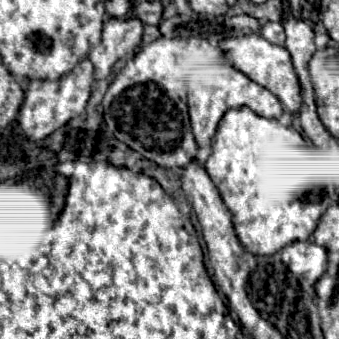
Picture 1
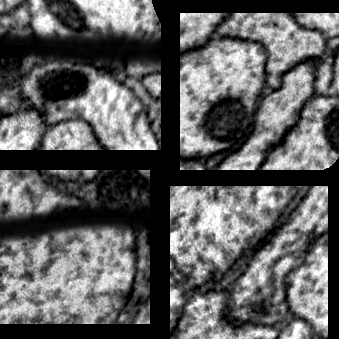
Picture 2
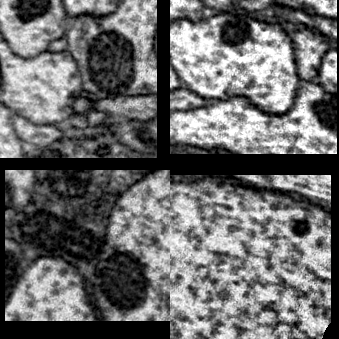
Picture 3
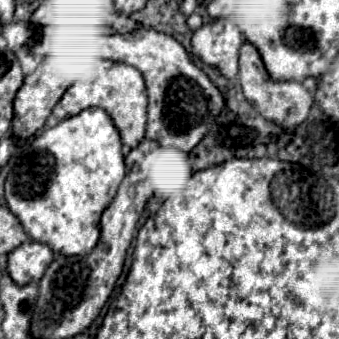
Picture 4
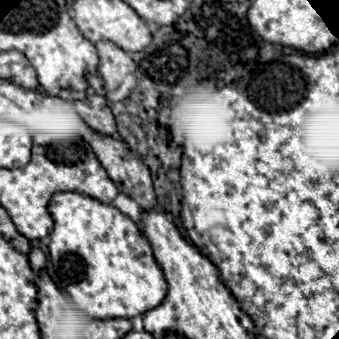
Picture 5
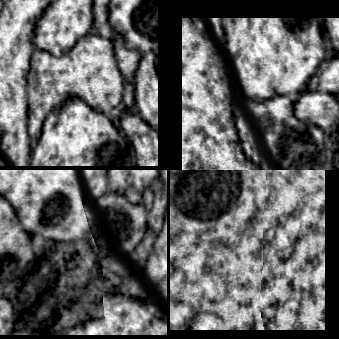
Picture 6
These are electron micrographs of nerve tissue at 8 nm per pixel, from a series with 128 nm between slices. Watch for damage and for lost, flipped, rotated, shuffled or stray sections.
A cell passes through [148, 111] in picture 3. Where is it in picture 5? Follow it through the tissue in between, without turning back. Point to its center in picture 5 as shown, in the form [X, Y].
[95, 112]

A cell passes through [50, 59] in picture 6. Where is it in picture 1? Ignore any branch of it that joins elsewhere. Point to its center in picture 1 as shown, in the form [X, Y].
[212, 90]

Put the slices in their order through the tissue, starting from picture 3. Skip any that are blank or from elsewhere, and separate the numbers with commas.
3, 5, 6, 2, 4, 1

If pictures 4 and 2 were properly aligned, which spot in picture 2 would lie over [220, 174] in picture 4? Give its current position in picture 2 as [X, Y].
[123, 249]

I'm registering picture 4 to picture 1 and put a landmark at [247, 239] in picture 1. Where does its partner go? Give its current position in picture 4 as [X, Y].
[91, 239]

